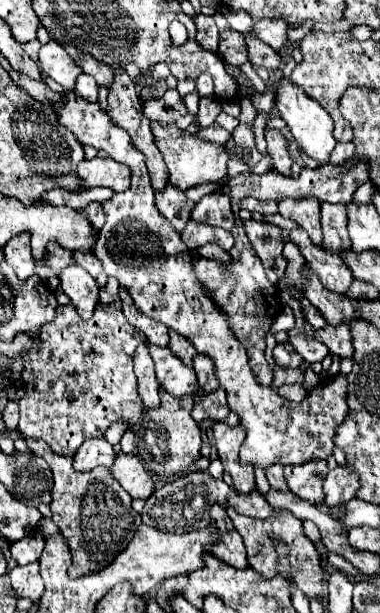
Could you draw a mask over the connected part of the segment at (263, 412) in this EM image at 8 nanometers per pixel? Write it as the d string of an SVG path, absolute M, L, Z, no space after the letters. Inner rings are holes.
M67 91L61 95L63 95L63 103L51 103L53 111L57 111L59 123L63 127L67 127L77 137L77 141L81 145L91 145L97 151L105 151L111 159L115 159L117 163L123 163L131 171L131 189L127 189L123 193L115 193L111 199L103 201L103 211L105 211L107 221L105 221L103 229L99 231L99 239L95 239L95 247L91 247L91 253L97 259L101 259L105 273L113 275L129 291L129 295L135 299L135 305L147 317L161 321L167 327L175 329L177 333L187 337L199 353L205 353L213 359L215 369L217 369L217 377L219 377L219 385L227 391L229 407L233 413L237 413L241 417L241 423L247 429L247 437L245 437L241 451L239 451L241 463L251 463L251 465L267 469L273 463L303 465L307 461L317 461L317 459L325 461L333 451L335 429L345 419L345 415L349 411L345 375L339 373L333 379L329 379L331 383L317 385L315 389L307 391L307 397L301 403L291 403L289 407L287 407L287 401L283 397L279 397L277 391L273 391L271 387L259 385L255 379L255 371L251 371L251 367L249 367L247 349L235 339L235 335L231 335L227 313L223 313L215 305L215 301L207 295L205 287L197 281L195 271L193 271L191 251L185 247L179 233L167 223L167 219L155 207L155 189L149 181L149 171L145 167L143 153L131 143L131 137L127 135L127 131L123 131L121 127L115 127L115 123L111 123L111 117L107 115L107 111L101 109L99 103L89 103L83 97L75 95L75 91Z

